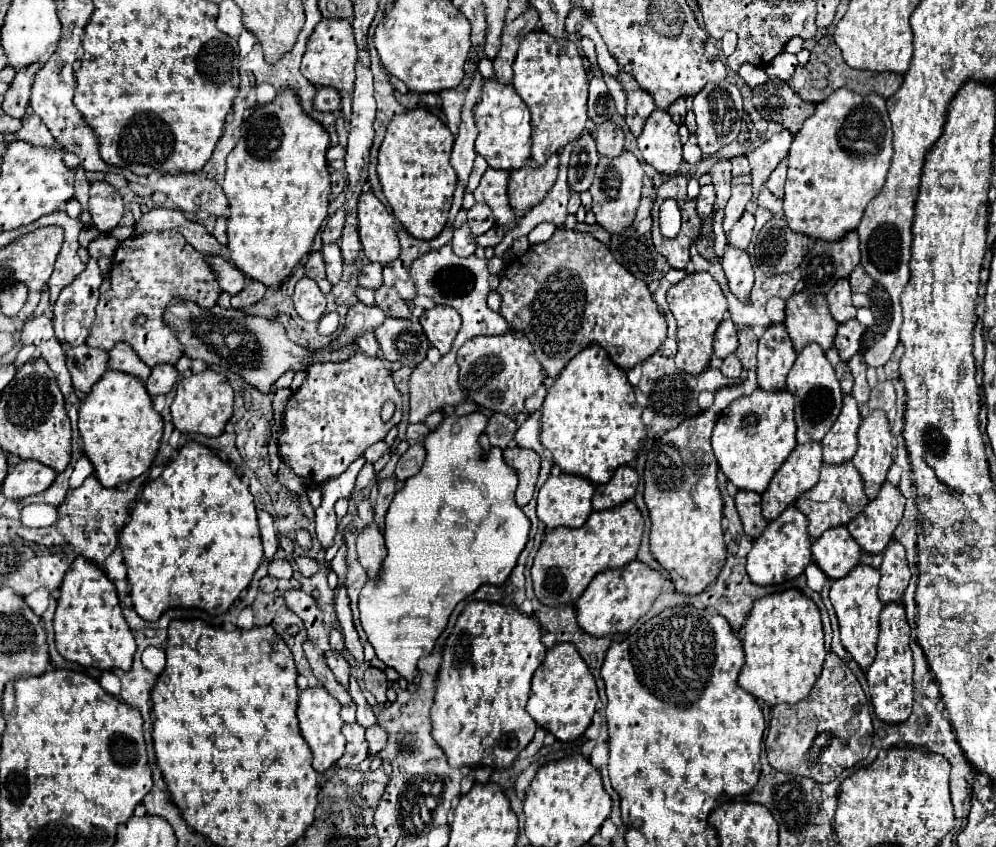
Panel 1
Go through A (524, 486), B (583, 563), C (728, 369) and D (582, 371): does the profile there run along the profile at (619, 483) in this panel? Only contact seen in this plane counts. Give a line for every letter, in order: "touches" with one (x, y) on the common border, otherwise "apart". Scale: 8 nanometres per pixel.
A: apart
B: touches (612, 506)
C: apart
D: touches (613, 473)

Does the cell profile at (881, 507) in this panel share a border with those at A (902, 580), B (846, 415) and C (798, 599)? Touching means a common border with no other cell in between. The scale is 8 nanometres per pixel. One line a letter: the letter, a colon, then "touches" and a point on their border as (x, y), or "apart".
A: touches (887, 545)
B: apart
C: apart

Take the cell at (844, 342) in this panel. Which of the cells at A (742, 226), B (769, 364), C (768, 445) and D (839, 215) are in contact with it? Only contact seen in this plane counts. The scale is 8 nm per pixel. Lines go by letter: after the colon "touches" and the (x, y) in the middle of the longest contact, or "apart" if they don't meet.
A: apart
B: apart
C: apart
D: apart

